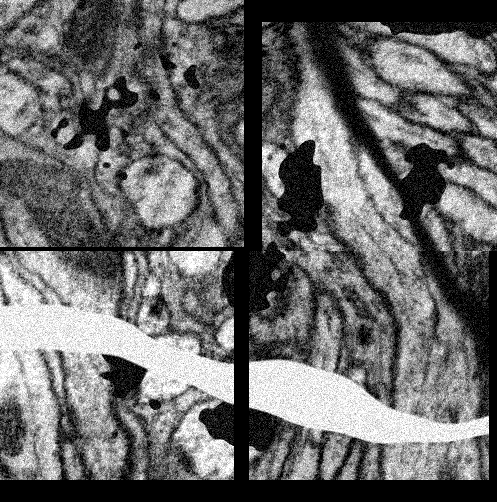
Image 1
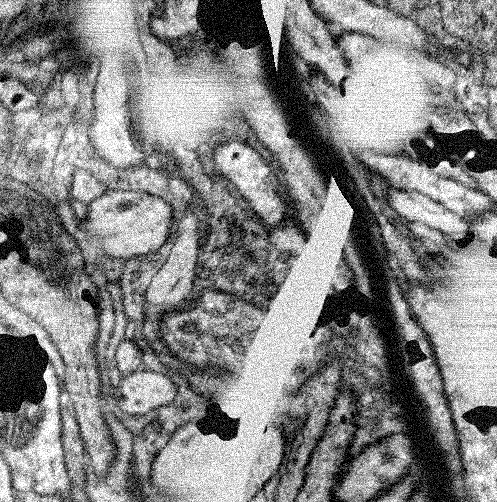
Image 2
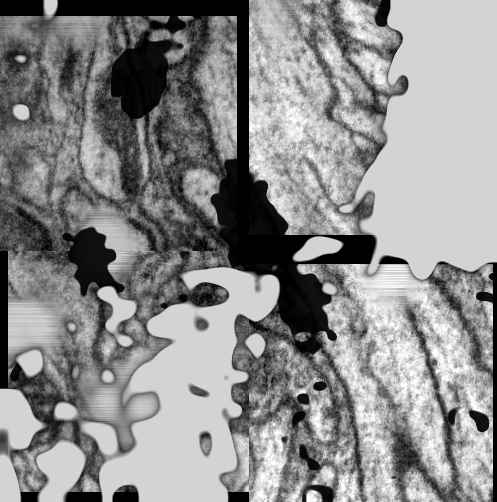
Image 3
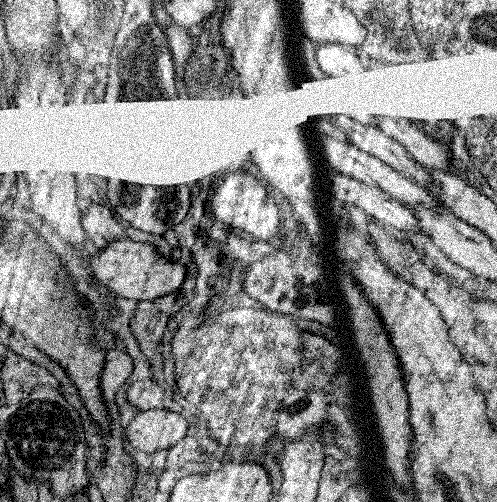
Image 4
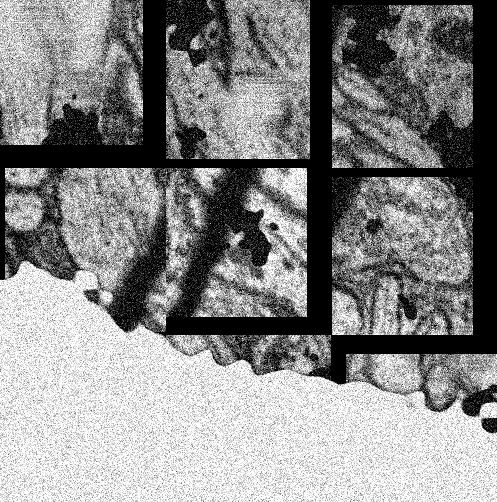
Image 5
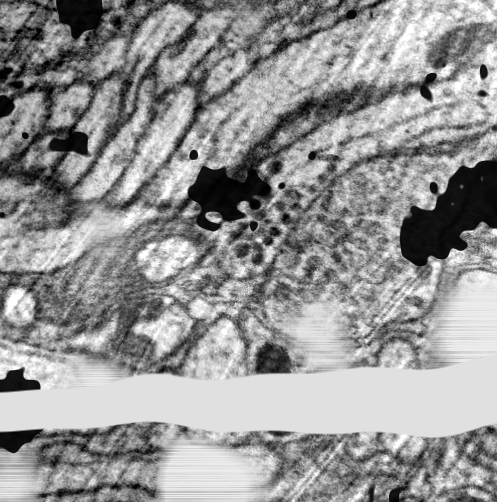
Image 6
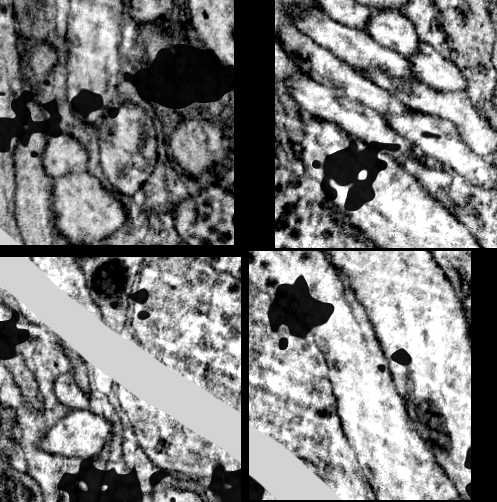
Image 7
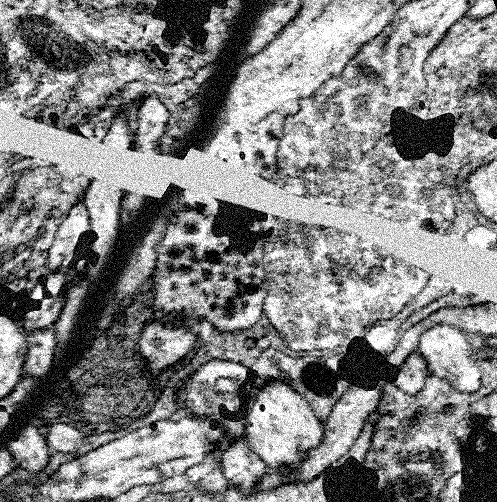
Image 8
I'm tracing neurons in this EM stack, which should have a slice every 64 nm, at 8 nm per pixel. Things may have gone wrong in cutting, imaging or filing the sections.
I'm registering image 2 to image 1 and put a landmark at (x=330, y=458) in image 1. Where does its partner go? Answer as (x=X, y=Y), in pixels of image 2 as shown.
(x=372, y=465)

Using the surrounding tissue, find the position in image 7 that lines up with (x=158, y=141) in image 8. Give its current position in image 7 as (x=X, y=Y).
(x=441, y=159)

